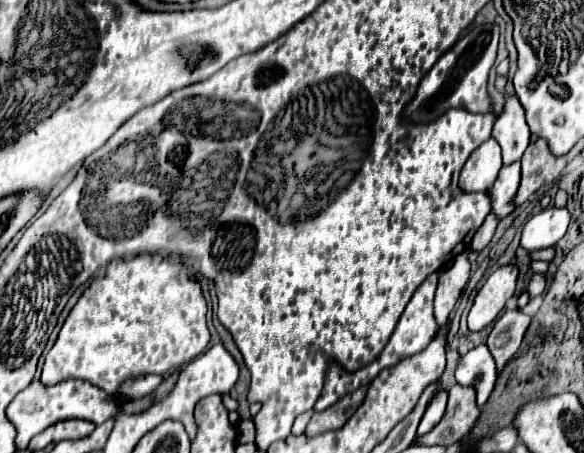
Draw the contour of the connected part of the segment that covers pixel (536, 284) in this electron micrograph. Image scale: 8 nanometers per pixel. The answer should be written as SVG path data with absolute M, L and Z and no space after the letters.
M536 273L536 275L532 277L530 285L528 285L528 295L530 295L530 299L534 299L536 295L542 295L542 293L544 293L544 287L546 287L546 281L544 281L544 277Z

